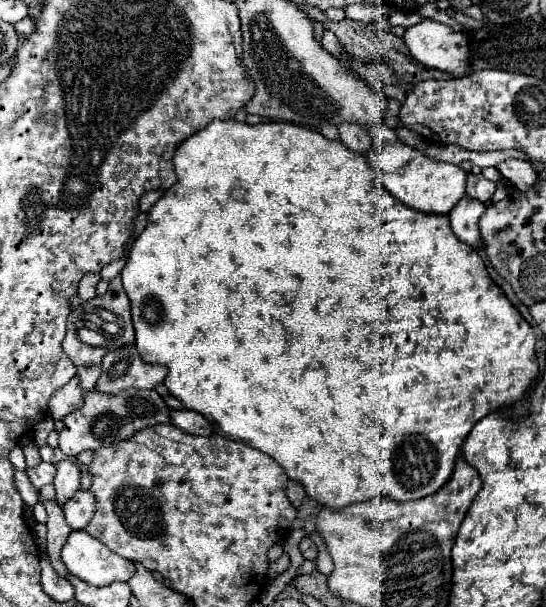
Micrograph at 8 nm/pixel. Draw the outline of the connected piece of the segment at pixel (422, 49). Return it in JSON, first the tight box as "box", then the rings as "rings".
{"box":[404,20,472,78],"rings":[[[422,20],[420,24],[412,26],[404,34],[404,42],[410,50],[410,54],[424,66],[442,70],[450,74],[450,78],[464,78],[472,72],[470,64],[470,42],[468,36],[462,32],[454,32],[450,26],[440,24],[436,20]]]}

